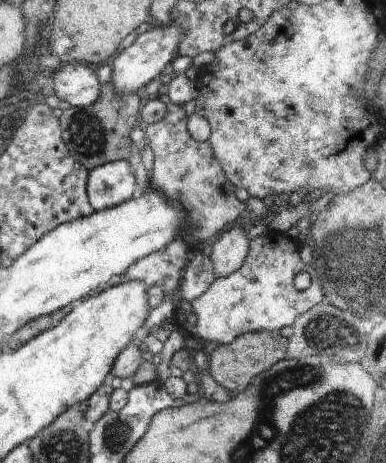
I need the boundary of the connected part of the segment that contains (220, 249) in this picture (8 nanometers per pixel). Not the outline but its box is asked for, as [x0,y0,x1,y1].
[212,228,249,277]

